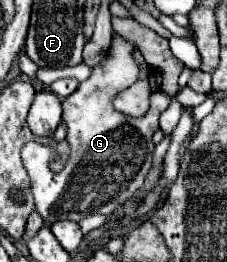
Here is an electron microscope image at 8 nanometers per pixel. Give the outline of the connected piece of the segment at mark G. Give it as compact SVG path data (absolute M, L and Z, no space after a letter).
M113 34L113 42L111 42L107 58L99 66L93 68L93 74L85 82L81 82L79 88L71 96L67 96L63 100L63 122L67 126L69 160L65 162L61 172L49 170L49 158L53 154L49 146L29 142L21 150L23 164L31 178L31 194L35 200L35 210L41 214L41 218L47 226L51 226L59 220L81 222L83 218L87 218L91 214L111 216L119 206L123 206L123 202L127 202L135 194L137 188L141 188L145 174L151 168L153 150L155 150L155 144L151 138L153 138L153 132L159 130L159 116L169 108L171 96L161 90L153 92L151 106L143 118L131 118L131 116L125 116L125 114L119 114L113 110L111 100L115 96L115 90L125 90L127 86L137 82L137 76L139 76L139 64L133 60L131 52L133 52L133 44L127 42L125 38L121 38L119 34Z

